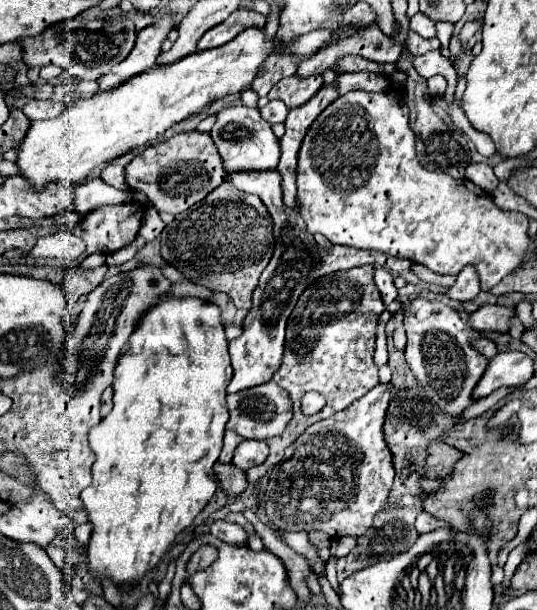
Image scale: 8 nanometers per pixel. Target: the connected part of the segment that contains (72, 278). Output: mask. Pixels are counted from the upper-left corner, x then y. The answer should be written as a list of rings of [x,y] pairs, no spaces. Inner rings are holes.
[[[107,265],[97,267],[97,271],[77,271],[75,267],[71,267],[67,271],[67,279],[63,283],[63,287],[67,291],[67,303],[75,305],[81,295],[87,295],[97,285],[101,285],[105,275],[107,275],[107,271],[109,271]]]

